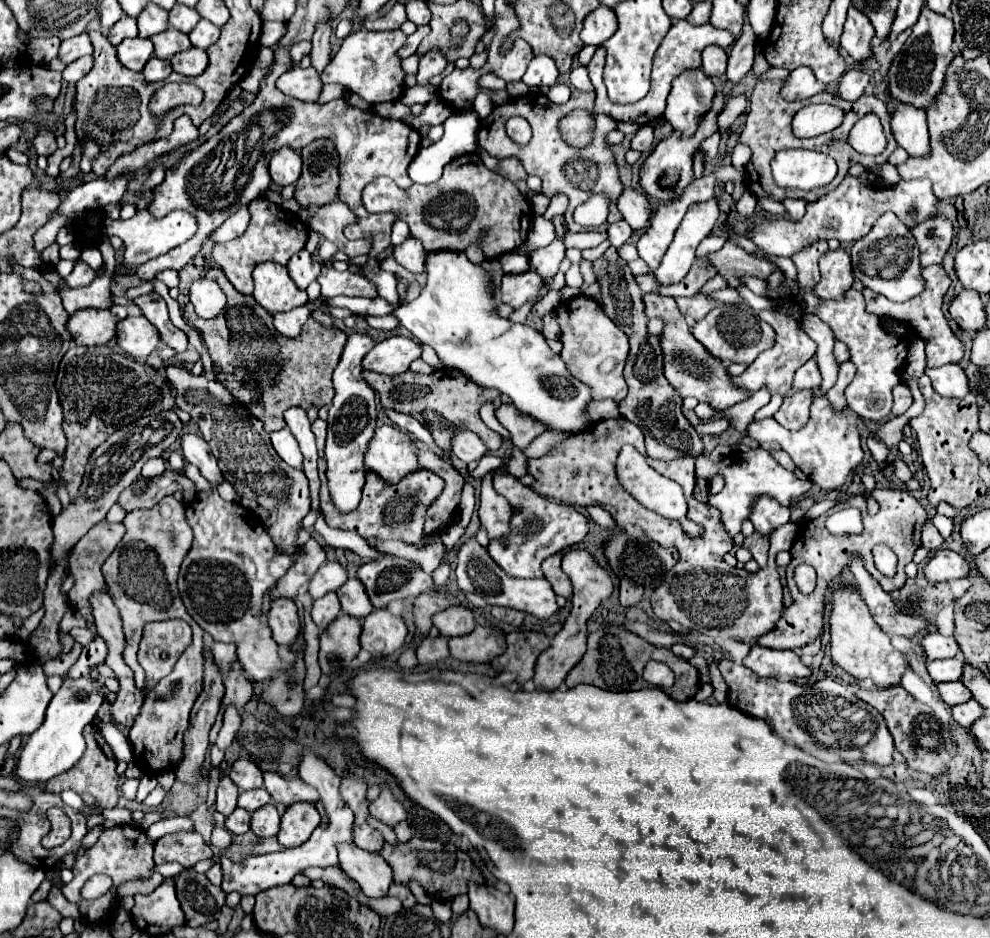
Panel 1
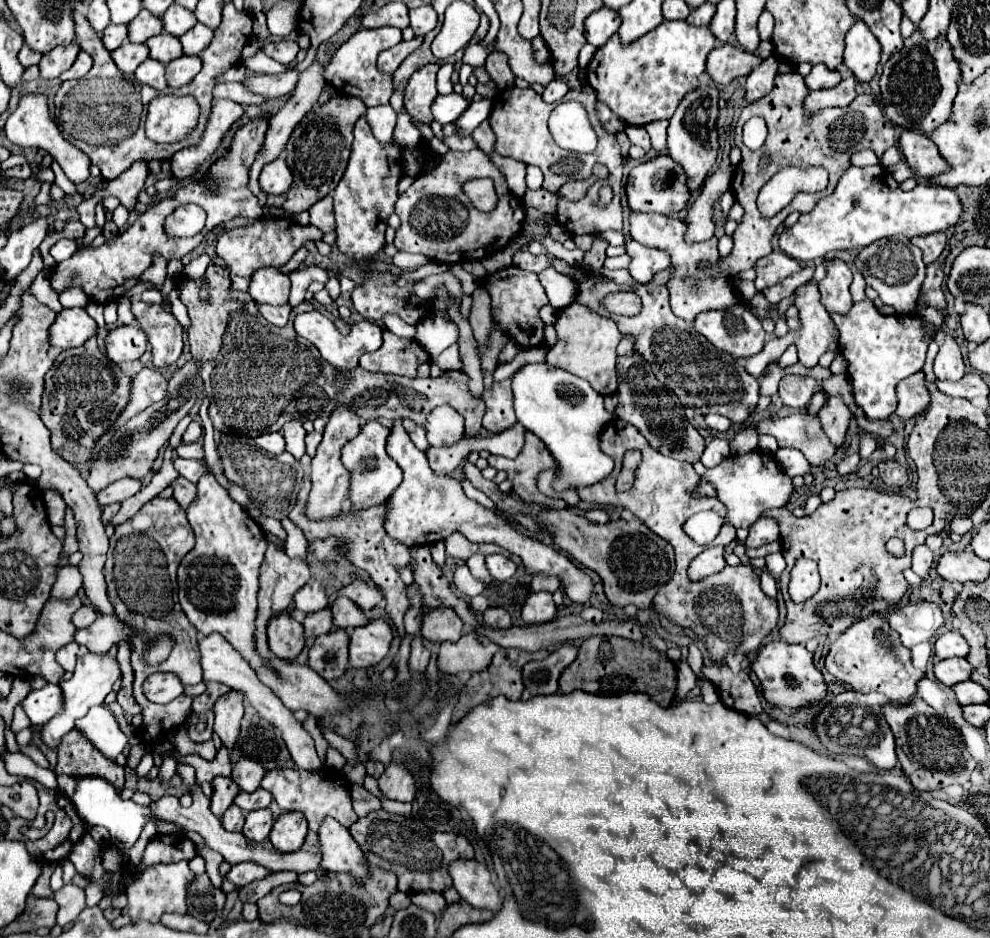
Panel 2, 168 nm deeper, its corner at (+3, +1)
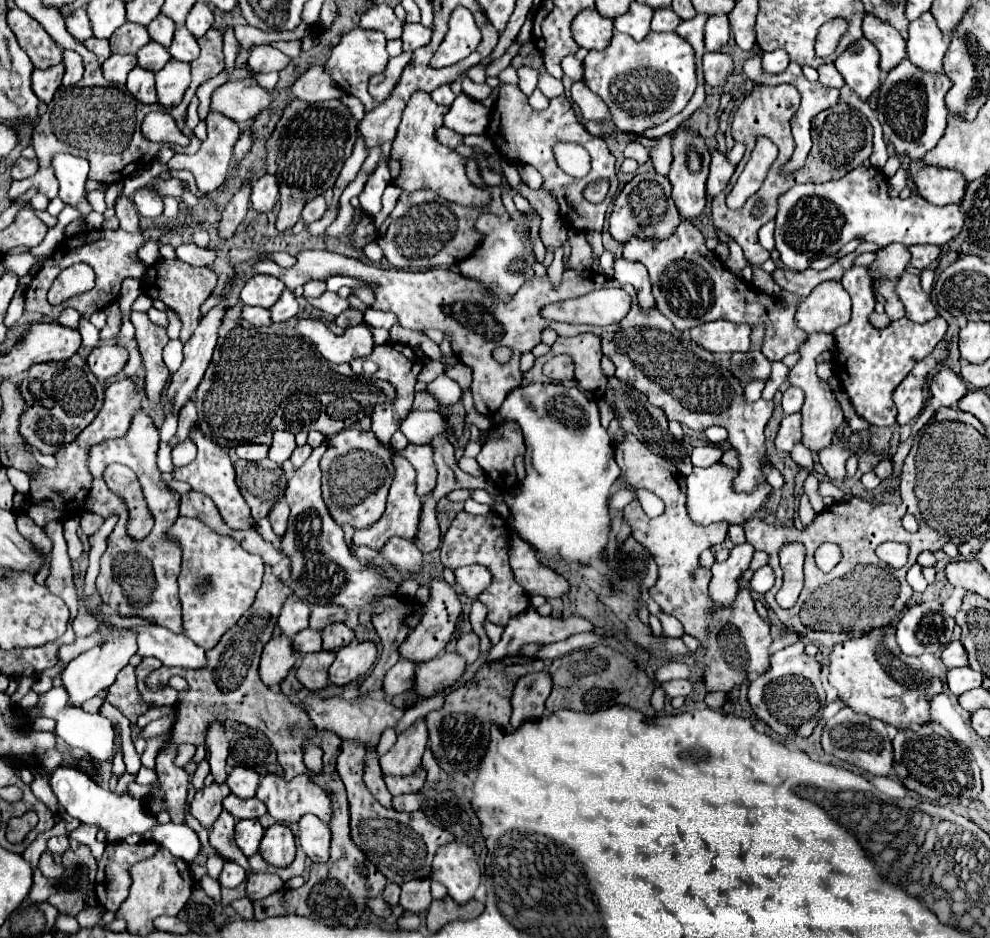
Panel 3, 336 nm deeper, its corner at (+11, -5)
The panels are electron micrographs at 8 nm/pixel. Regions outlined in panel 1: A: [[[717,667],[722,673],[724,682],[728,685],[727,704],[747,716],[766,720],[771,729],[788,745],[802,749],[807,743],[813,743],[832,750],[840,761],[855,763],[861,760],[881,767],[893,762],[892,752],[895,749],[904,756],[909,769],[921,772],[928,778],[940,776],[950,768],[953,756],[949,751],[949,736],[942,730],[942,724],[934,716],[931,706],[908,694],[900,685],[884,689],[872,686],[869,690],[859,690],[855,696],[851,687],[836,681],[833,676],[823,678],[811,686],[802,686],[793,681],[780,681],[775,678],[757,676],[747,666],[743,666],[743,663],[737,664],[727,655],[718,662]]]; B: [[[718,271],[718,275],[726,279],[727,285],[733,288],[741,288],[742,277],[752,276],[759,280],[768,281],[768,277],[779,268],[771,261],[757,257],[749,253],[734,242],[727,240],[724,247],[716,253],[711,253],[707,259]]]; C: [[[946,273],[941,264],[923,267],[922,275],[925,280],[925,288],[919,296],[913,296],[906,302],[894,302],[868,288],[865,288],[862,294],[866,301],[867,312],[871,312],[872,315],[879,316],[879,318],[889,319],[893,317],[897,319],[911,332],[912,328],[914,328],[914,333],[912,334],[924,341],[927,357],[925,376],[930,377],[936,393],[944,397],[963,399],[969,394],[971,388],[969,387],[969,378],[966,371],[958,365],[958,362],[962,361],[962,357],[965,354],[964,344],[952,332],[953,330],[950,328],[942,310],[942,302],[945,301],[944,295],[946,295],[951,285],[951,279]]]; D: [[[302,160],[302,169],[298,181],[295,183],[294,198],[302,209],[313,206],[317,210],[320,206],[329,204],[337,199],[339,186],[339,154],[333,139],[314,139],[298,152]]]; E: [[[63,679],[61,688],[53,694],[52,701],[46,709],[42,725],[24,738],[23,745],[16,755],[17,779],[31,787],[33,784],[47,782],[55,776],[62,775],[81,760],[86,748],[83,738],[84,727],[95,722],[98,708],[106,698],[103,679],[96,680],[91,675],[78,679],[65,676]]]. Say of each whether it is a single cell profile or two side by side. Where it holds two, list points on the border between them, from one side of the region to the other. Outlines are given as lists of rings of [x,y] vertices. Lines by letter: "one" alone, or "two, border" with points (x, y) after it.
A: two, border (856, 697), (869, 703), (881, 715), (892, 737), (892, 743), (895, 748)
B: one
C: two, border (957, 363), (945, 363), (938, 367), (927, 367)
D: one
E: one

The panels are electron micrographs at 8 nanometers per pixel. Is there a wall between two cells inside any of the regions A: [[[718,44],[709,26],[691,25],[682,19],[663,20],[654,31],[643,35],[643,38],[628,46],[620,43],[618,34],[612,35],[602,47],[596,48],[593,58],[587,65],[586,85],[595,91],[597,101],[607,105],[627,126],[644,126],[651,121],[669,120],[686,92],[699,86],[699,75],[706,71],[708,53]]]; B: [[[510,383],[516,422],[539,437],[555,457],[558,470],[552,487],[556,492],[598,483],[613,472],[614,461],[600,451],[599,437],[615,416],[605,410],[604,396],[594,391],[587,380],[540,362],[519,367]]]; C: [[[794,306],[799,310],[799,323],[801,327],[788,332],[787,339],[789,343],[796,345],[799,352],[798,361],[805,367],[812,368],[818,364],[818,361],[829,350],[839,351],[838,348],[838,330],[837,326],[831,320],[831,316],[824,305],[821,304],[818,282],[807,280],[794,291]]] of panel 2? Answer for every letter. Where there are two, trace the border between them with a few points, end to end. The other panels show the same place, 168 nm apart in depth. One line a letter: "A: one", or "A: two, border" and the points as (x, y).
A: one
B: one
C: one

